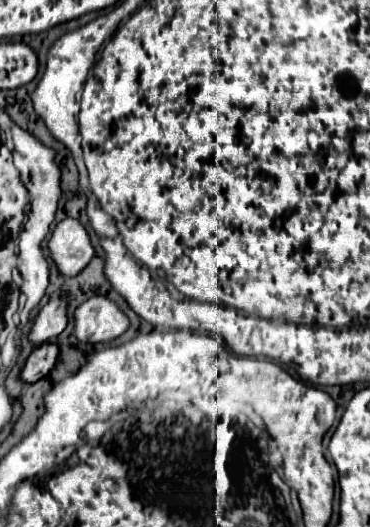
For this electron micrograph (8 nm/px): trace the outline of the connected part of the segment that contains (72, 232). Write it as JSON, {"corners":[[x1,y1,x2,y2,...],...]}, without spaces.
{"corners":[[63,219,57,223,47,247,63,277,75,277,93,257,89,235,77,219]]}

